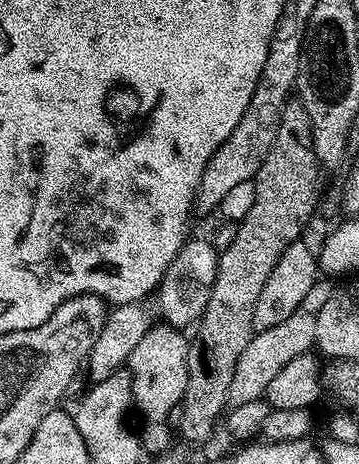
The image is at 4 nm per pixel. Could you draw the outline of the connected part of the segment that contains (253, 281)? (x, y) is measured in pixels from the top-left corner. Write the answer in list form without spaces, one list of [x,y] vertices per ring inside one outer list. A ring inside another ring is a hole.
[[[300,101],[286,103],[279,133],[259,169],[255,185],[255,205],[248,210],[241,222],[236,224],[237,232],[225,244],[217,261],[217,277],[211,291],[211,301],[199,320],[196,328],[197,340],[192,340],[187,361],[187,389],[181,394],[179,419],[181,415],[181,435],[189,443],[205,443],[213,435],[213,426],[218,426],[229,401],[231,377],[235,377],[235,361],[243,354],[243,349],[252,341],[255,334],[253,318],[255,304],[259,302],[259,293],[263,293],[263,285],[267,285],[267,277],[271,277],[271,269],[287,248],[302,238],[305,226],[317,207],[317,198],[321,195],[321,174],[323,168],[317,159],[313,134],[311,133],[311,117],[307,117],[307,109]]]

